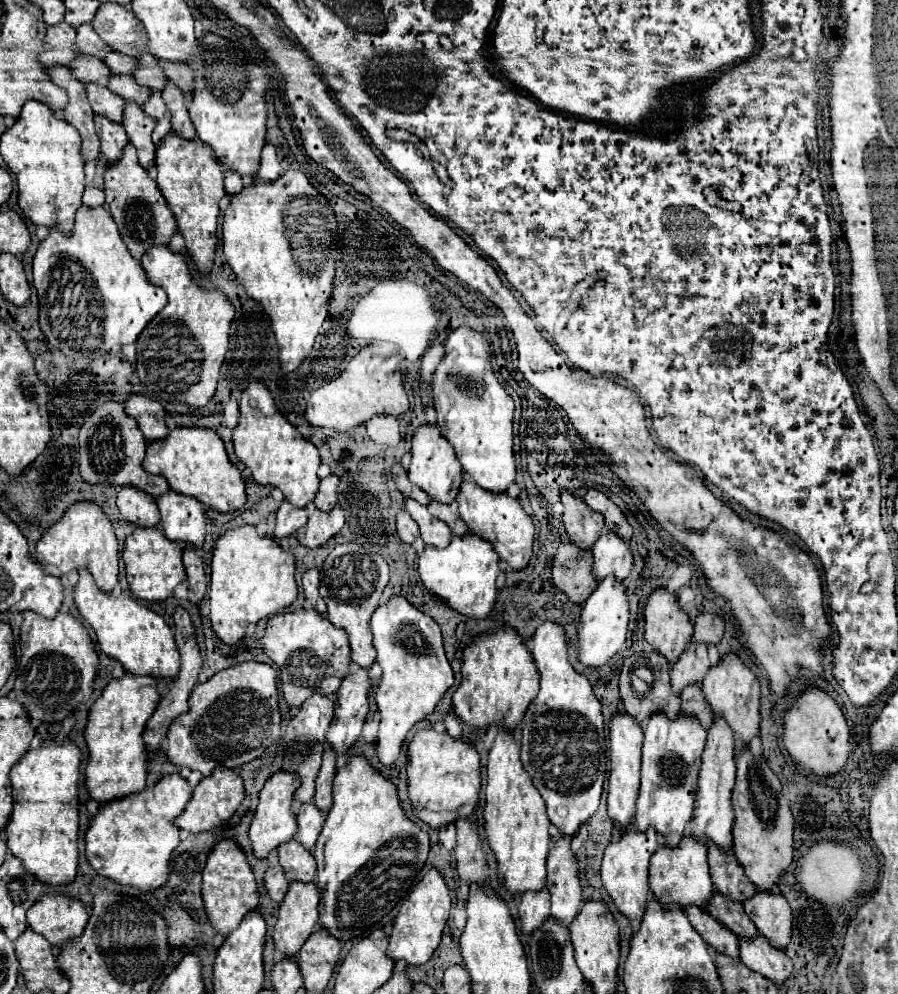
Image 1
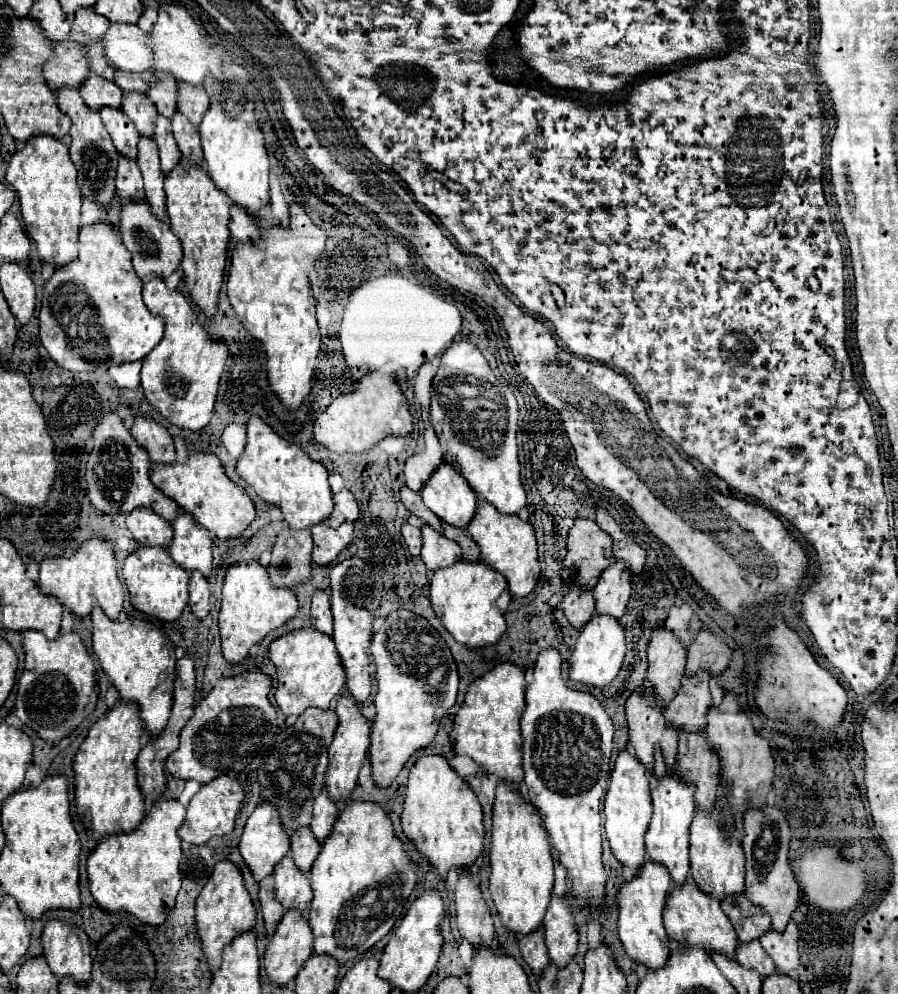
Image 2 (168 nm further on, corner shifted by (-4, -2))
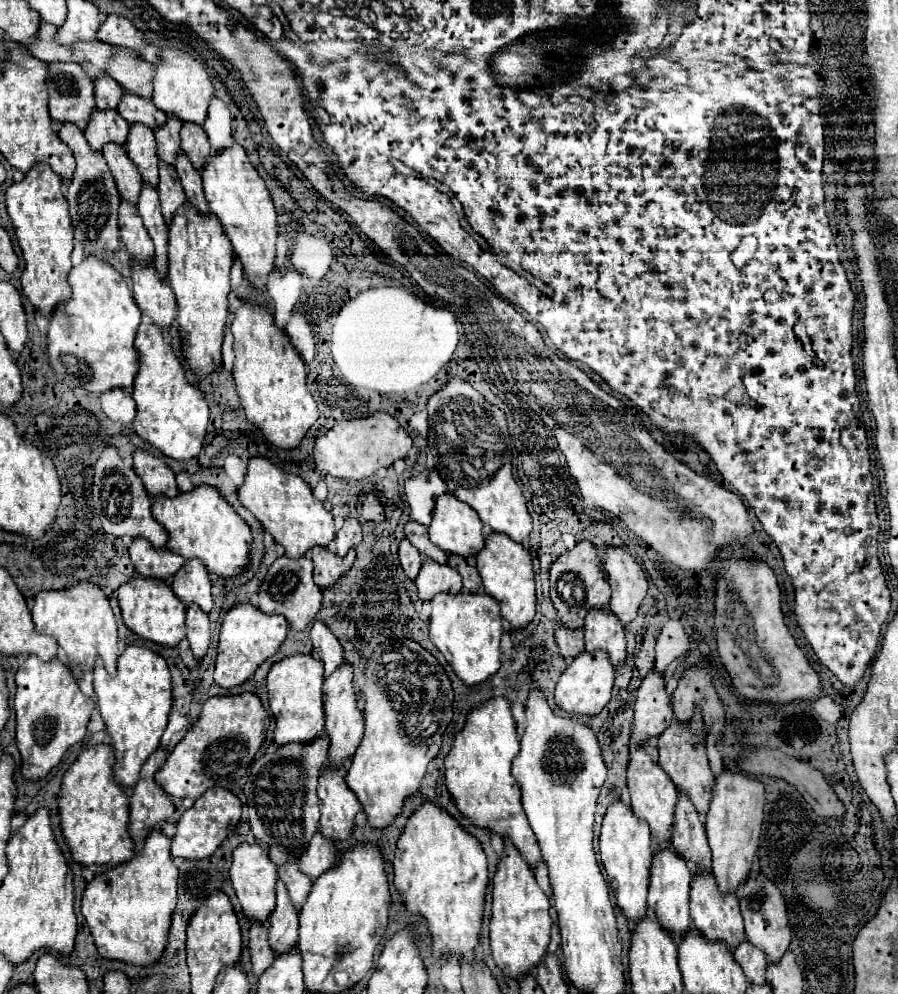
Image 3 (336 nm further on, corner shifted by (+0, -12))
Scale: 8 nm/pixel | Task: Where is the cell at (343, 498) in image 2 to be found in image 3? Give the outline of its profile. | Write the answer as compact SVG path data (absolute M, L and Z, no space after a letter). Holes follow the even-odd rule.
M347 518L343 528L337 532L333 544L329 546L329 550L335 554L335 556L345 556L351 548L355 548L359 542L361 542L361 524L355 520L355 518Z

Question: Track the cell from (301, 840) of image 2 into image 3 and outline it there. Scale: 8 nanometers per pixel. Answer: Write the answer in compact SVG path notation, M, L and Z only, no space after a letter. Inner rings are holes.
M297 862L293 864L283 864L279 868L279 878L285 882L285 888L289 892L289 898L291 902L295 904L297 910L301 910L301 906L305 904L307 896L309 896L309 890L311 890L311 884L313 880L309 880L309 876L305 876L299 868L297 868Z

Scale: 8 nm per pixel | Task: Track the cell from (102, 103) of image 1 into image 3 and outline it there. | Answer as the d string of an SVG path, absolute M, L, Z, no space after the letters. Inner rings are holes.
M107 144L103 156L105 156L107 164L109 164L109 170L111 170L113 178L115 178L121 200L125 200L125 202L129 202L129 204L133 204L137 208L143 184L141 184L139 172L133 168L127 152L121 146Z

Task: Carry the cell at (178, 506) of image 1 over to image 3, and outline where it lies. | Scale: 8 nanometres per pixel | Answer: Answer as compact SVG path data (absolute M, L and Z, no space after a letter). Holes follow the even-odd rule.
M185 560L185 568L173 578L175 596L185 604L197 604L205 614L211 612L211 580L201 560Z

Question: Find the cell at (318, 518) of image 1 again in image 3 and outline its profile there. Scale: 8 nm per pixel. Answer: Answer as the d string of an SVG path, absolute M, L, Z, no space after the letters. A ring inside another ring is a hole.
M313 548L311 558L315 562L315 584L319 588L331 588L351 566L355 560L355 550L349 550L345 558L333 556L327 548Z

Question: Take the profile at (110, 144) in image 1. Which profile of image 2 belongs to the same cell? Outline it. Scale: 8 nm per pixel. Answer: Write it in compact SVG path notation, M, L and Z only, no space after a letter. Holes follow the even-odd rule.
M119 156L119 166L117 166L117 192L121 198L141 198L143 194L143 178L141 178L141 170L137 166L137 160L127 158L127 156Z

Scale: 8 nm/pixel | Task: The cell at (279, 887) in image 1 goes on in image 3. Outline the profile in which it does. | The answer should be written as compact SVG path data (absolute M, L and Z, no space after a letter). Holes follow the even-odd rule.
M251 924L249 952L251 952L253 974L259 978L275 960L273 950L269 950L269 942L267 942L267 924Z

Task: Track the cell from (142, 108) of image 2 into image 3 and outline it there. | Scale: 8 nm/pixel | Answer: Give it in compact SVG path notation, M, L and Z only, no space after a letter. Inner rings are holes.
M131 124L127 140L127 156L137 166L145 184L157 188L159 182L159 160L155 150L155 136L145 126Z

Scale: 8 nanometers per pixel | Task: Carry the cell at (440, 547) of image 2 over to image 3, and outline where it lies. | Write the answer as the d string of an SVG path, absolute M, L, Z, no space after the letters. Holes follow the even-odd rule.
M427 560L423 564L415 584L417 584L417 596L419 596L421 602L433 600L433 596L439 594L439 592L449 592L449 594L461 592L459 572L449 568L449 566L433 564L431 560Z

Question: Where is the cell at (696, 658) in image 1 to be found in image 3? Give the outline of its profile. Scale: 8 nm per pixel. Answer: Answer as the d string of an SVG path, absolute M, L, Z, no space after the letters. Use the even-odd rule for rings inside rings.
M671 724L659 738L657 738L657 750L659 750L659 764L667 772L667 776L675 782L675 786L693 802L697 814L705 818L709 810L709 800L713 792L713 776L707 760L707 750L701 748L701 740L697 736L691 736L691 732L685 732L681 724Z

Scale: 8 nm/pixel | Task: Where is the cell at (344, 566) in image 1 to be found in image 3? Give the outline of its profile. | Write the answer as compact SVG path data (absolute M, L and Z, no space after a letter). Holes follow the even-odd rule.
M341 664L329 680L323 684L323 710L325 710L325 734L329 738L329 768L335 770L343 766L359 748L361 736L363 736L363 712L357 708L357 698L355 698L355 688L353 688L353 672L349 664Z

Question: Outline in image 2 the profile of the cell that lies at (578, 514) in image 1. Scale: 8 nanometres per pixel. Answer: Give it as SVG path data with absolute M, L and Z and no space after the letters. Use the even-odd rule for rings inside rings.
M575 518L567 538L567 556L561 578L569 586L591 590L601 570L611 562L611 538L595 520Z

